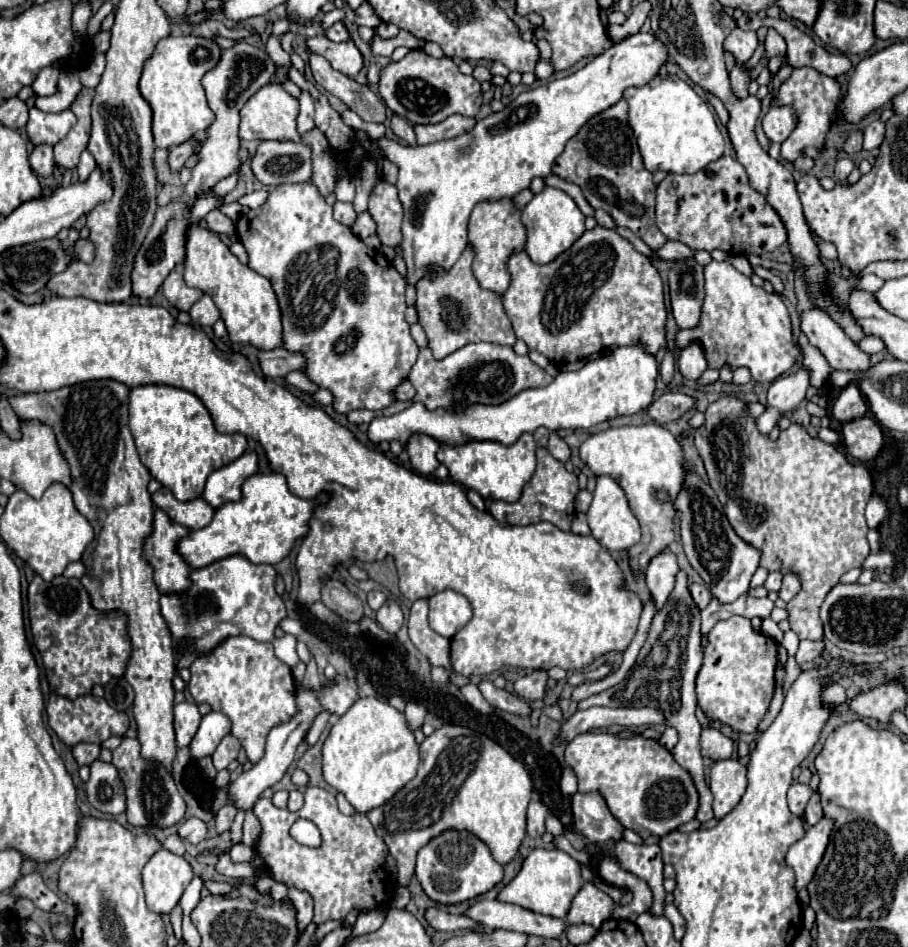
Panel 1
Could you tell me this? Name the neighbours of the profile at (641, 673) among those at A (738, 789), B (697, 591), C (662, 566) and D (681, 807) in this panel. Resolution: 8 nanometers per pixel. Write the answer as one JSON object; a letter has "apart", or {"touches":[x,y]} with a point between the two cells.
{"A":{"touches":[711,794]},"B":{"touches":[692,598]},"C":{"touches":[671,592]},"D":{"touches":[692,777]}}

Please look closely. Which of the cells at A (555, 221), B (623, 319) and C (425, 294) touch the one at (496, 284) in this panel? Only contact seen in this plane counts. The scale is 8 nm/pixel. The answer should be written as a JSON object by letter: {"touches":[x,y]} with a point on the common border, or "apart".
{"A":{"touches":[525,228]},"B":{"touches":[508,268]},"C":{"touches":[475,275]}}

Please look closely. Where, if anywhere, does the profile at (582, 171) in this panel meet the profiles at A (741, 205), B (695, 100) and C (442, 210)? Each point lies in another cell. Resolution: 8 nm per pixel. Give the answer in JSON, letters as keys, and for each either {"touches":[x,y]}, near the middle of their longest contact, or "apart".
{"A":{"touches":[655,215]},"B":{"touches":[635,137]},"C":{"touches":[581,128]}}

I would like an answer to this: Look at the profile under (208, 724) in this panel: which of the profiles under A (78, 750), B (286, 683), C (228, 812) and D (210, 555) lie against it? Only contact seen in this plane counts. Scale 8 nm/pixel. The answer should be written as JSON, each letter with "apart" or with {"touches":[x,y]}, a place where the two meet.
{"A":"apart","B":{"touches":[227,716]},"C":"apart","D":"apart"}

